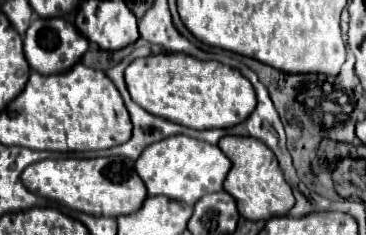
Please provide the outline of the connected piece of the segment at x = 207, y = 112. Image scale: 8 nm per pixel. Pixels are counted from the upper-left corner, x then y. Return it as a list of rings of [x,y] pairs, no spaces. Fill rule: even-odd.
[[[160,53],[134,59],[126,69],[126,87],[142,109],[198,131],[234,127],[246,121],[256,105],[254,89],[240,71],[184,53]]]

